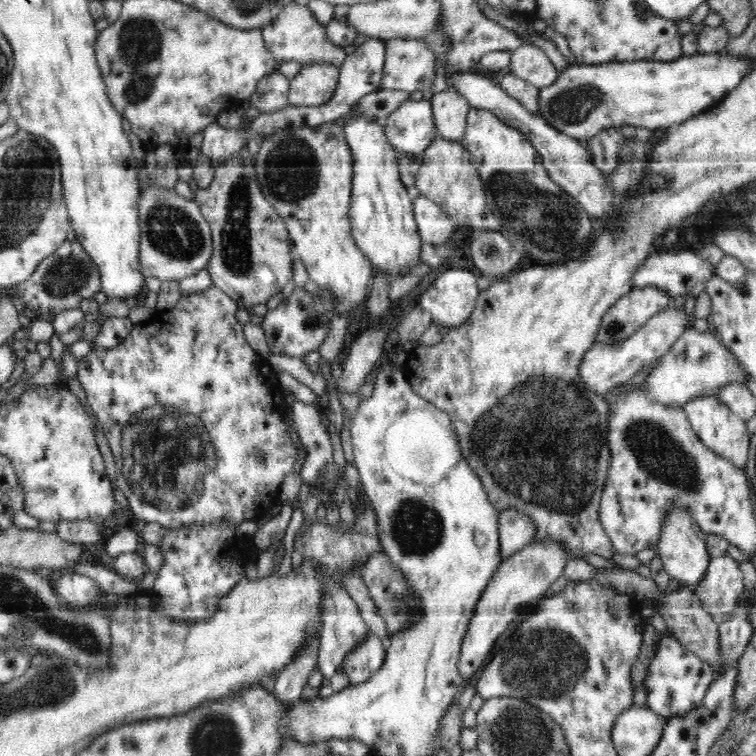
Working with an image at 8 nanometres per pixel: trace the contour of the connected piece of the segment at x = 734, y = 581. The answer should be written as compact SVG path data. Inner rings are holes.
M728 553L710 559L704 579L696 590L703 609L717 623L733 614L744 592L742 570Z

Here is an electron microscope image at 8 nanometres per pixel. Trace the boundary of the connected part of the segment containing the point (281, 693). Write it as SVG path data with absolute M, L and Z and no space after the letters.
M312 640L308 648L296 656L296 660L284 667L280 676L276 677L274 695L284 703L287 708L299 699L304 686L307 685L308 676L316 668L317 655L319 652L319 640Z

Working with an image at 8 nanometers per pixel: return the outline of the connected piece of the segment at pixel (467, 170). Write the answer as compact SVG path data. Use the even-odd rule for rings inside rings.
M439 136L422 152L419 172L414 187L424 198L439 204L444 214L457 221L459 226L470 227L473 231L499 231L500 220L488 210L481 177L478 175L472 156L461 142L445 140Z

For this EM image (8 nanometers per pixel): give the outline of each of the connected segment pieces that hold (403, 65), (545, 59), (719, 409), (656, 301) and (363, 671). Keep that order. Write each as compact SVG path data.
M391 38L384 43L381 88L406 92L430 90L434 84L434 58L430 44L417 38Z
M526 43L510 52L511 61L508 69L518 78L528 81L539 89L552 84L559 71L550 61L548 54L538 46Z
M716 395L690 399L683 409L686 411L688 422L700 442L704 443L708 449L712 449L716 455L728 459L732 466L744 468L752 435L747 431L744 419L740 419L734 411L730 411L728 405L724 401L720 401Z
M652 285L634 287L621 296L616 304L604 314L602 324L596 332L596 343L622 343L671 302L668 291Z
M372 631L369 633L366 640L362 640L360 646L356 646L354 652L348 654L340 666L350 685L365 683L378 672L386 660L387 651L384 650L381 639Z

